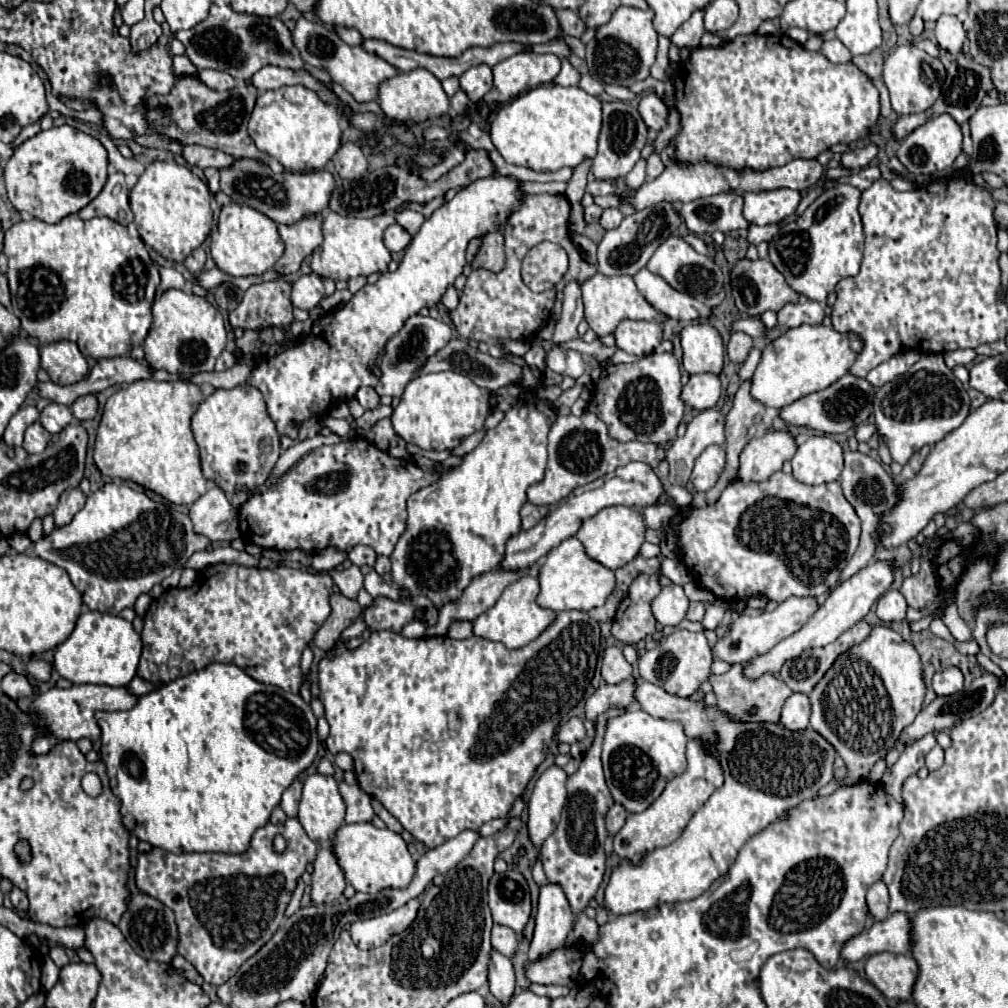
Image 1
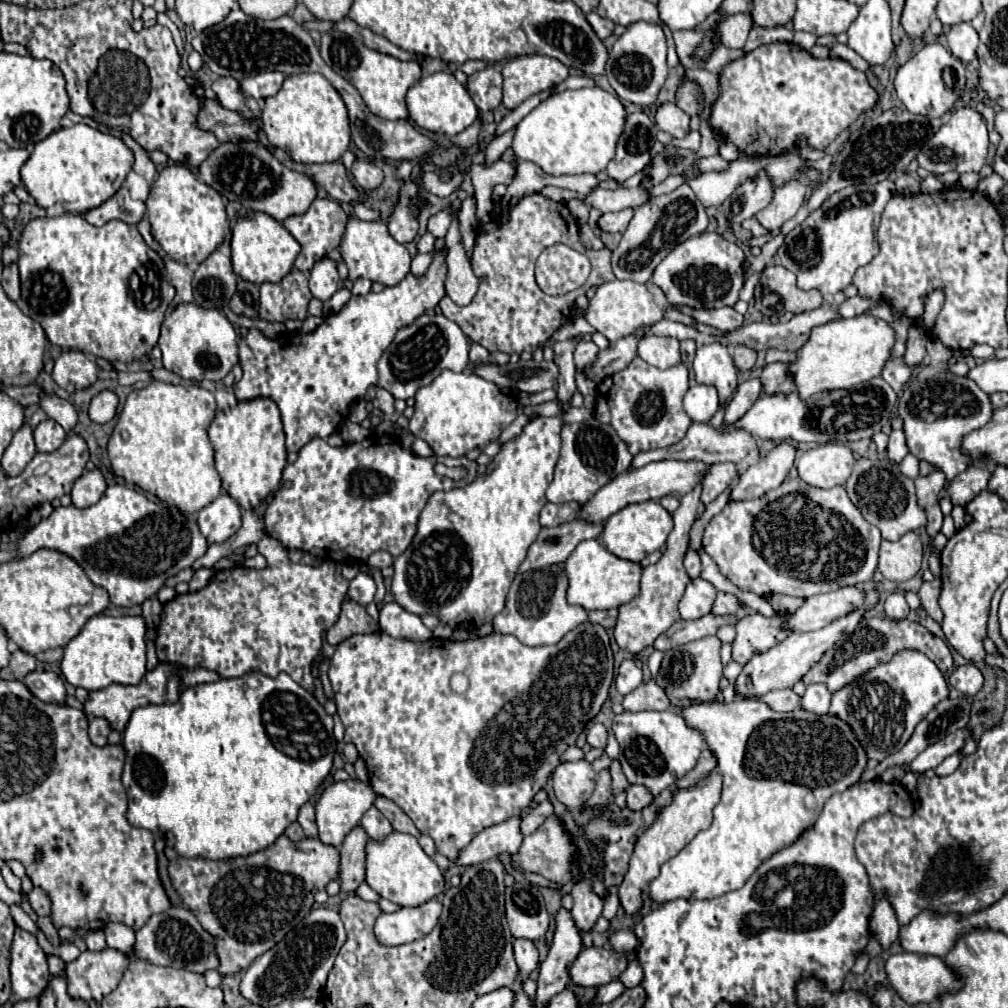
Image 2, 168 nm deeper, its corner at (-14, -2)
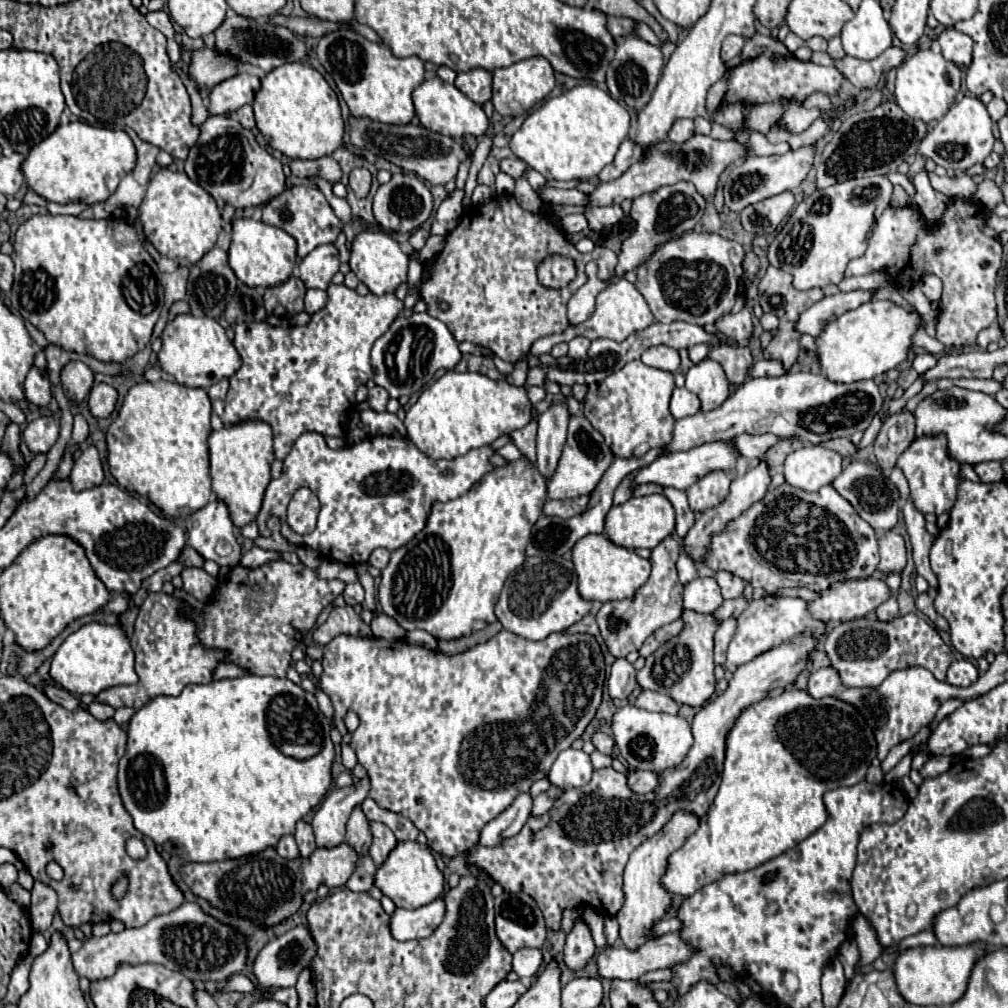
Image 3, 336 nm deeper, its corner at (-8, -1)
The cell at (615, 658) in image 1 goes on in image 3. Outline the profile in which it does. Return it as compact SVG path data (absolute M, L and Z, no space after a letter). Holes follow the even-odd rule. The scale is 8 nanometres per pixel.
M618 658L612 664L612 672L608 678L608 692L612 700L626 700L636 686L636 670L626 658Z

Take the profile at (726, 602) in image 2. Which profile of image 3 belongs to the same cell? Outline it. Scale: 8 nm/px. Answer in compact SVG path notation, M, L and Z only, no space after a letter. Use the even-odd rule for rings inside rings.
M718 572L716 574L716 582L722 590L722 598L724 600L730 600L730 598L738 598L744 590L744 582L736 576L732 576L730 572Z

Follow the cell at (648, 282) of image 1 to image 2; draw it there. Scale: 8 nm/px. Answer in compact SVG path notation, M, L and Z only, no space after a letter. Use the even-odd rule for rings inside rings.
M678 307L678 309L686 315L692 315L702 325L710 325L722 331L738 329L744 323L744 317L736 313L732 307L722 307L722 309L712 309L712 311L692 311L690 307Z

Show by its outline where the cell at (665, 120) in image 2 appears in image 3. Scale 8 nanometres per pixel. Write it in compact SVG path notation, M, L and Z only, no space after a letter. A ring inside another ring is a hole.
M680 118L680 120L676 120L676 122L672 124L670 134L668 134L668 140L676 142L676 144L682 144L682 142L686 142L686 140L692 138L692 136L694 136L694 124L692 124L692 120Z

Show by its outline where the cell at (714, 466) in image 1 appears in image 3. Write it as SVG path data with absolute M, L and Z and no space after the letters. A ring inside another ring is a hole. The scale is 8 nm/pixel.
M722 470L706 474L694 486L690 486L688 492L686 492L690 508L694 512L704 512L704 510L716 506L728 494L730 482L732 482L730 476L726 472L722 472Z

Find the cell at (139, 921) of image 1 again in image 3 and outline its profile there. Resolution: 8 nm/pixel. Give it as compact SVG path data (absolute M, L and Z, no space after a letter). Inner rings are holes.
M184 902L176 910L154 916L142 928L126 928L118 934L108 934L102 938L84 940L82 948L72 954L72 964L78 976L90 982L114 976L120 964L162 964L170 970L182 972L192 982L224 982L232 974L238 974L246 964L244 938L228 926L218 924L214 918L206 916L198 904Z

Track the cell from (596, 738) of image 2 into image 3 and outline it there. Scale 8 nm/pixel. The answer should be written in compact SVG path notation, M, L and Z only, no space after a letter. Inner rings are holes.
M594 732L592 734L592 744L596 746L596 750L600 750L602 754L612 754L612 748L614 748L614 740L608 736L608 734L604 734L604 732Z

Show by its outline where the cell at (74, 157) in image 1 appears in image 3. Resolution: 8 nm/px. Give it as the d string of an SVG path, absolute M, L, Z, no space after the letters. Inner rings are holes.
M86 122L60 124L46 140L32 146L22 162L22 174L28 188L48 202L96 204L108 200L120 180L136 166L136 148L122 130L90 126Z

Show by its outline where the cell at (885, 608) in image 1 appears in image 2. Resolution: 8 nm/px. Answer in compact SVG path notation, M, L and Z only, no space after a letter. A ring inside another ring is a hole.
M892 593L892 595L888 595L888 599L884 603L884 611L886 611L888 619L906 619L910 609L908 609L902 593Z

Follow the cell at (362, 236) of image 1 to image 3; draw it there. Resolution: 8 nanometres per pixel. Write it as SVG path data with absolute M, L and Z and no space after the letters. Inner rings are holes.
M362 230L354 236L350 248L350 270L364 282L372 294L380 296L386 292L394 292L402 282L406 282L408 256L402 252L400 244L382 230Z

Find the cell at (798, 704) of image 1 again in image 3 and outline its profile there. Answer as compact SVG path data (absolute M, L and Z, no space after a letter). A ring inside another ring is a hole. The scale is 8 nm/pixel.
M818 668L810 674L806 692L812 698L824 698L824 696L838 696L845 689L838 674L832 668Z

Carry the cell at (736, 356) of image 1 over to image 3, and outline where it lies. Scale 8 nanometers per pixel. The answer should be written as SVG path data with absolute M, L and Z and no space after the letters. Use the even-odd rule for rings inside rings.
M720 346L710 350L708 358L722 364L726 378L732 384L742 384L748 376L748 370L752 366L752 356L748 348L732 348L732 346Z

